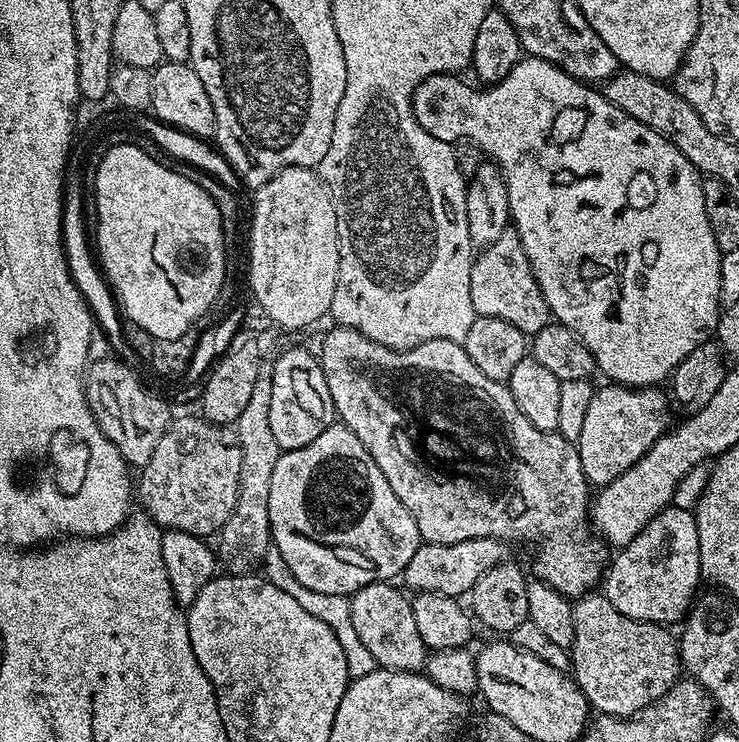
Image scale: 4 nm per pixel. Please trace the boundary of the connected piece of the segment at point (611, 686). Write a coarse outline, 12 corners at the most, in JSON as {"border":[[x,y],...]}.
{"border":[[602,594],[572,605],[571,675],[601,716],[629,717],[682,676],[663,624]]}

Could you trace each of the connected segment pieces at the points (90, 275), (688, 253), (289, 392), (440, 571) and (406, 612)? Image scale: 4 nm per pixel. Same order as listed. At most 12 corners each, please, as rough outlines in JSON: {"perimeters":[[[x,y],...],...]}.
{"perimeters":[[[69,175],[64,254],[95,323],[127,368],[140,356],[124,337],[114,293],[84,232],[86,191]],[[525,55],[439,72],[559,323],[663,385],[722,311],[702,173]],[[288,348],[270,365],[281,452],[337,423],[319,359]],[[505,541],[421,543],[403,587],[457,598],[506,560]],[[381,582],[352,593],[358,639],[377,665],[420,672],[430,650],[412,601]]]}

